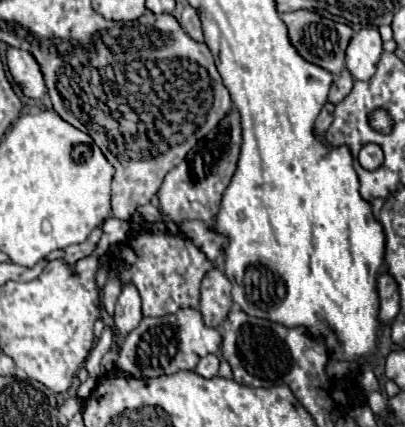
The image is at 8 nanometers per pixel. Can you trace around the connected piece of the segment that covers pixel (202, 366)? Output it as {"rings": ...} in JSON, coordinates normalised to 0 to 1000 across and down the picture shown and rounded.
{"rings":[[[514,829],[514,834],[494,838],[494,848],[489,848],[489,857],[484,857],[479,871],[494,876],[494,881],[504,881],[504,885],[533,881],[538,876],[538,834],[533,829]]]}

